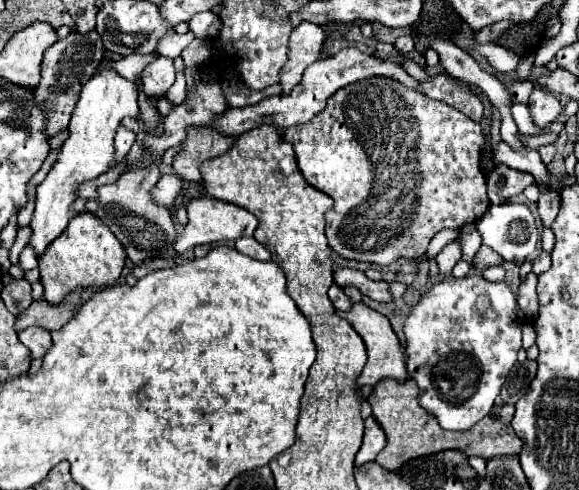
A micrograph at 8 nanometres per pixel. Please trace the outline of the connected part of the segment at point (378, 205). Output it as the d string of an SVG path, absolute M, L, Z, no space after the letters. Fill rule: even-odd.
M374 76L368 80L360 80L354 82L342 90L338 90L332 98L328 108L324 108L322 112L318 112L310 122L306 124L298 124L294 128L286 128L284 132L284 140L294 144L296 150L296 160L298 160L298 168L304 174L304 178L318 190L326 192L332 200L334 206L332 210L326 212L326 236L328 236L328 244L334 252L338 252L344 258L350 260L362 260L362 262L374 262L378 266L390 266L396 260L404 258L404 260L412 260L412 258L420 258L426 254L426 248L430 244L430 240L434 238L434 234L438 234L444 228L454 228L460 230L466 224L478 222L490 208L490 200L488 200L488 186L486 186L486 176L484 170L480 166L480 156L482 150L486 146L486 134L482 132L482 126L474 120L470 120L466 114L462 114L460 110L432 100L424 94L418 94L416 90L410 90L408 86L404 86L398 80L392 78L382 78L382 76ZM372 194L372 204L364 204Z

